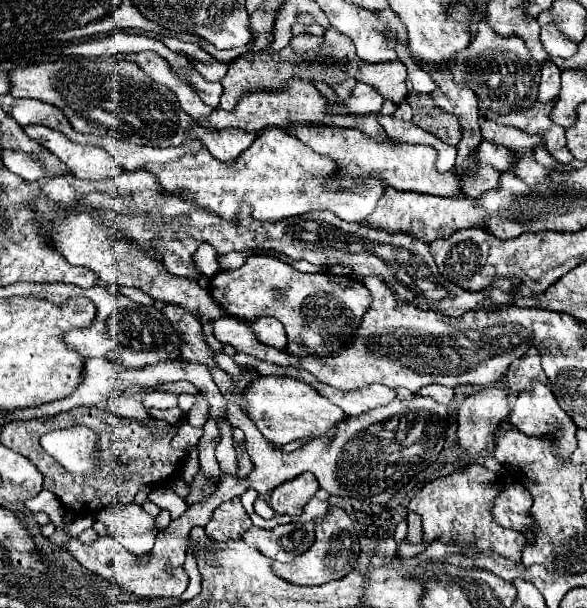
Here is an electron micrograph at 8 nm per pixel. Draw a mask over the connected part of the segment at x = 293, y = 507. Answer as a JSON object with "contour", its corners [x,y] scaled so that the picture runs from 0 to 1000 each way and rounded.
{"contour":[[[511,780],[508,786],[484,793],[480,799],[467,803],[460,813],[460,832],[470,839],[470,845],[494,845],[508,849],[518,842],[518,832],[528,819],[545,806],[542,789],[535,780]]]}

